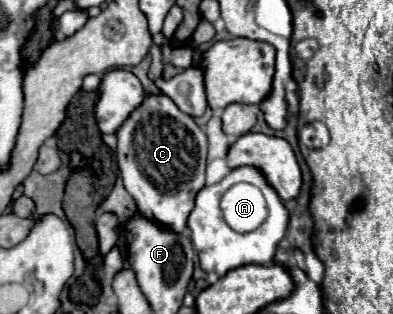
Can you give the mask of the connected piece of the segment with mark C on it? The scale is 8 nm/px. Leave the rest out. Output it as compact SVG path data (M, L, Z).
M146 94L144 102L118 128L116 136L118 168L138 210L174 232L186 230L194 198L204 188L208 142L202 128L166 94Z

